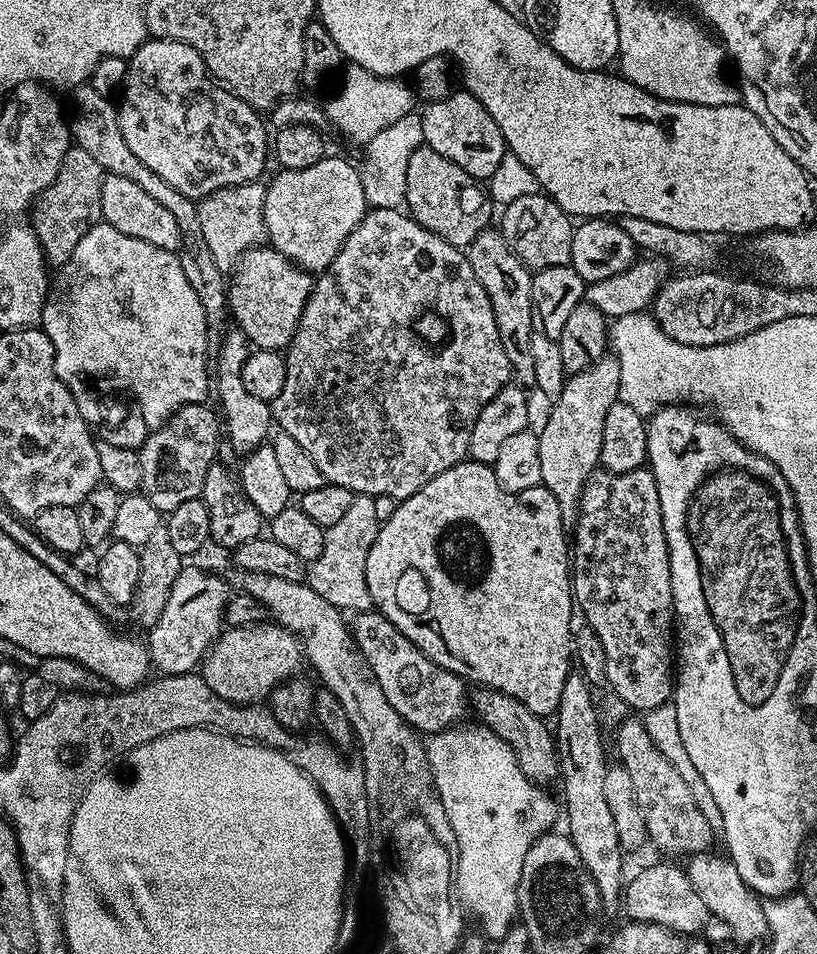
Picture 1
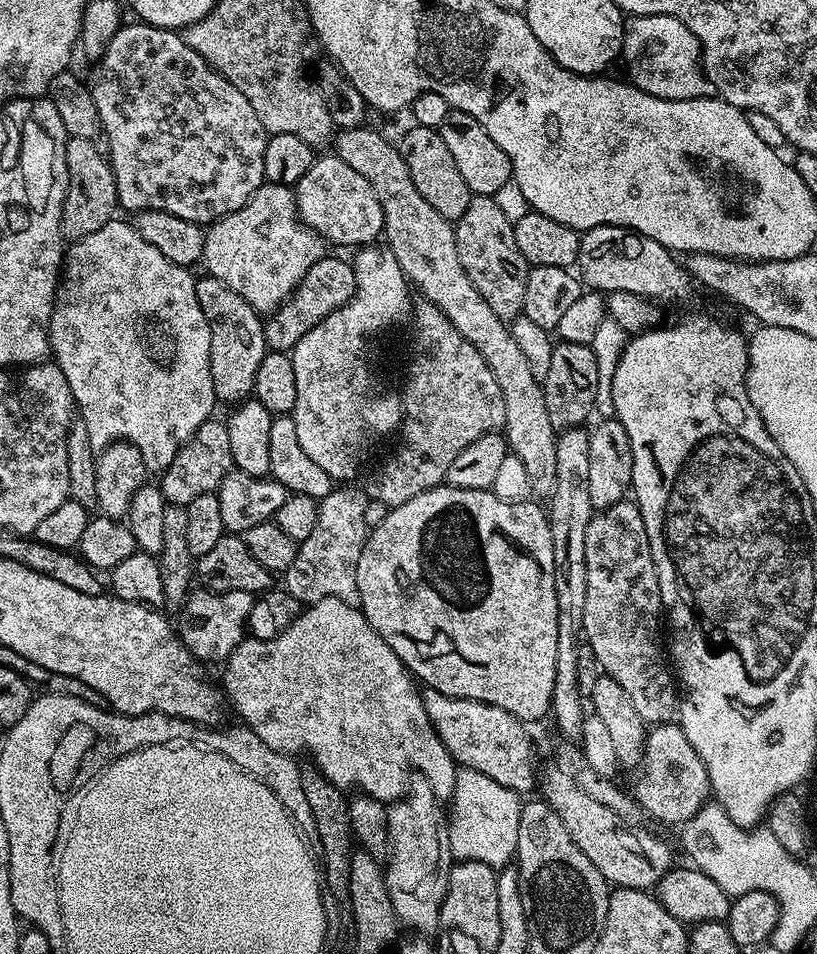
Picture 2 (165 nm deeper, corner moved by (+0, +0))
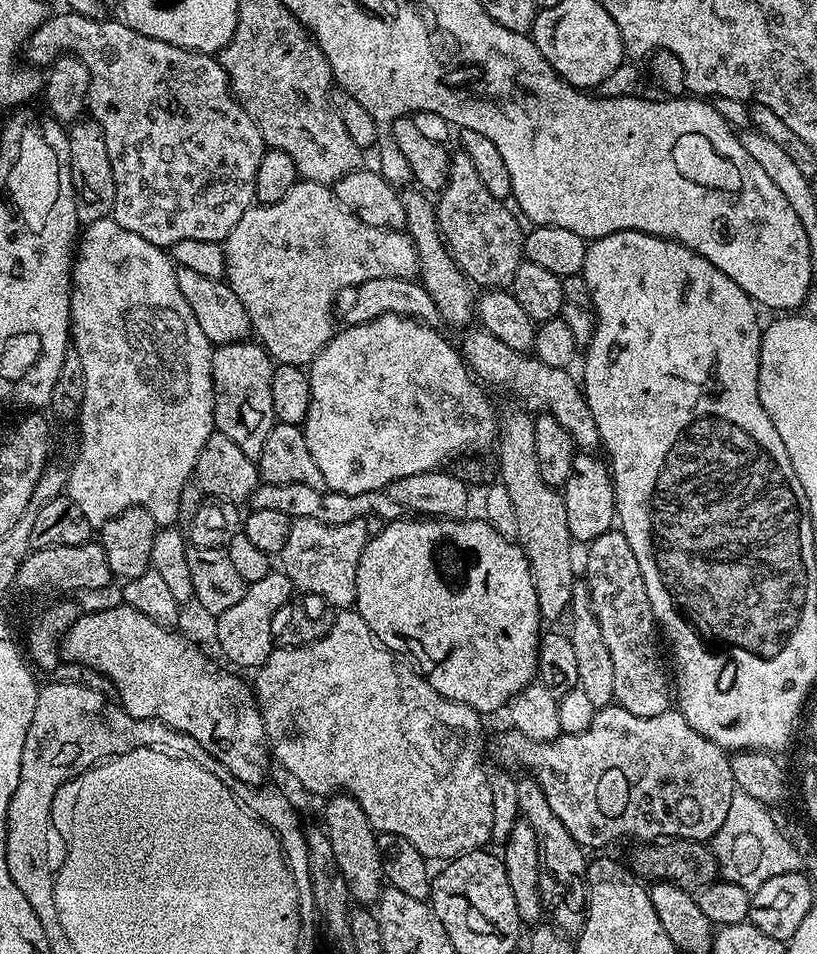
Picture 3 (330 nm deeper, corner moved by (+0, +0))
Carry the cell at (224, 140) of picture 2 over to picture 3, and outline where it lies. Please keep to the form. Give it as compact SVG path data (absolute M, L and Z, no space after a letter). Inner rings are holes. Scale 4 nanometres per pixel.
M100 18L100 48L96 48L96 56L100 56L100 68L108 68L108 72L96 72L96 68L88 68L90 86L86 108L91 119L97 120L102 126L106 154L110 154L110 170L114 170L116 197L111 219L116 220L118 226L130 230L130 234L138 234L138 238L146 238L146 242L165 250L171 249L178 242L186 242L187 239L223 242L230 230L238 226L238 218L242 218L242 214L253 207L256 198L254 174L258 174L258 162L262 162L266 145L258 126L252 121L250 114L246 114L246 110L236 101L232 89L228 87L228 75L219 59L206 52L191 52L185 48L170 46L170 42L158 42L158 38L138 34L120 18Z

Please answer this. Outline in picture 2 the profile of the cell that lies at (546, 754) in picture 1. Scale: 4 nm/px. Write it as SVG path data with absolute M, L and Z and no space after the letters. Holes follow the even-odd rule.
M555 766L543 769L538 780L538 792L543 800L562 818L566 834L574 838L574 846L594 862L598 874L616 888L655 889L662 877L674 867L672 848L660 836L655 836L646 829L636 829L631 823L622 821L614 810L594 802L570 772L564 772Z

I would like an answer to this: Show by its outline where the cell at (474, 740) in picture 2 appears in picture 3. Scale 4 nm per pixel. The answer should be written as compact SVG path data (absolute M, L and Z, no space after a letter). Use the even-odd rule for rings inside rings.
M613 702L607 708L597 708L585 732L566 732L550 744L535 744L526 734L508 730L496 740L496 760L501 769L524 768L542 786L550 810L558 814L562 826L570 830L585 850L604 848L619 840L656 842L661 838L711 841L712 835L726 822L730 802L736 793L729 753L710 738L698 734L679 710L669 710L654 718L630 714Z

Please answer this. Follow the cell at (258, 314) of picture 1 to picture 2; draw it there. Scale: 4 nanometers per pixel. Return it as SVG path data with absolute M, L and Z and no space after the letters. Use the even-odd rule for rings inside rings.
M332 254L324 255L318 262L314 262L314 266L310 266L306 278L288 297L287 302L264 320L264 337L269 349L274 352L291 353L302 334L314 330L314 326L318 326L322 318L342 307L355 293L356 283L351 263L347 259L339 260Z

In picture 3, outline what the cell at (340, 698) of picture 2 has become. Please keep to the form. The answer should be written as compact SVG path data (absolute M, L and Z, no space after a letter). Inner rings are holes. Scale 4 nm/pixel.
M340 610L335 613L334 623L324 635L314 642L303 644L297 648L273 647L272 653L266 662L260 665L255 673L254 691L256 705L266 726L270 756L276 760L305 788L319 798L327 798L337 794L352 796L362 806L370 826L380 834L394 834L398 838L406 838L414 850L418 850L429 861L447 862L464 852L474 852L485 847L484 843L492 840L492 827L494 826L494 798L489 773L484 773L484 736L480 733L481 713L475 712L470 706L447 700L438 694L428 681L420 675L415 667L403 664L397 653L384 647L384 643L366 626L366 622L355 610Z

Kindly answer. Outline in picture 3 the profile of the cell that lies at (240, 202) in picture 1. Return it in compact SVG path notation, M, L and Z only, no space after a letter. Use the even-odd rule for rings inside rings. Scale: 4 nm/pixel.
M303 178L297 179L296 184L290 186L290 190L286 190L284 197L278 198L278 202L273 204L256 204L248 208L246 214L242 214L242 218L238 218L238 226L234 226L234 230L230 230L230 234L222 243L224 245L224 273L226 275L226 282L234 290L234 294L238 294L238 299L242 302L242 306L246 306L246 314L250 314L250 322L252 323L252 332L255 339L259 341L264 351L272 357L276 364L311 365L312 359L324 349L324 345L334 335L332 316L334 320L334 305L340 293L374 278L402 278L407 280L415 277L418 272L416 247L413 246L412 239L408 235L403 231L395 232L389 228L366 226L366 222L359 220L346 206L342 206L342 202L338 202L335 191L329 185L319 184L313 180L305 180Z

